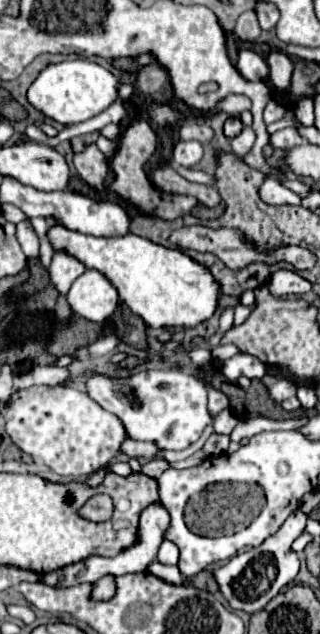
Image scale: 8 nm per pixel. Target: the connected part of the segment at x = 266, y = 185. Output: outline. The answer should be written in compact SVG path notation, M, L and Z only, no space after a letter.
M266 177L266 179L264 179L264 183L262 183L260 189L258 189L258 195L260 195L260 199L262 199L264 203L268 203L268 205L284 205L284 203L298 205L298 203L302 201L296 193L292 193L292 191L286 189L286 187L282 187L274 177Z

